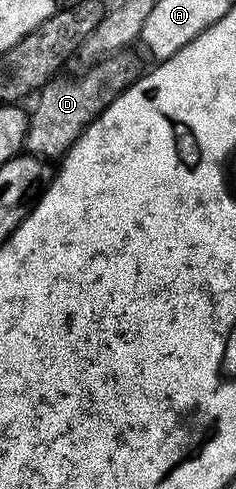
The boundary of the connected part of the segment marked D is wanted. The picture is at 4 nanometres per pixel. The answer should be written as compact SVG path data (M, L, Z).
M127 54L106 56L92 67L86 67L81 72L82 76L77 76L74 80L54 78L41 88L36 97L37 105L31 108L29 133L25 139L24 151L42 158L64 157L69 147L85 133L91 121L98 120L103 110L111 106L113 99L137 79L137 60L133 56L125 55Z

